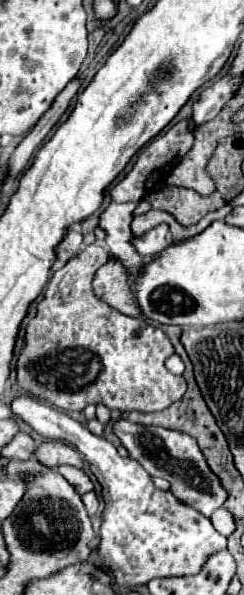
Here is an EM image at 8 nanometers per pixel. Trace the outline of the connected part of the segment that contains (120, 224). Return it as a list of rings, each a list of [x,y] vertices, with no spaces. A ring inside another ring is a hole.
[[[136,202],[132,204],[110,204],[102,214],[98,226],[106,232],[106,244],[110,248],[110,254],[118,258],[128,271],[132,274],[140,272],[140,260],[142,256],[134,252],[130,246],[132,232],[130,232],[130,222],[132,222],[132,210],[136,208]]]

